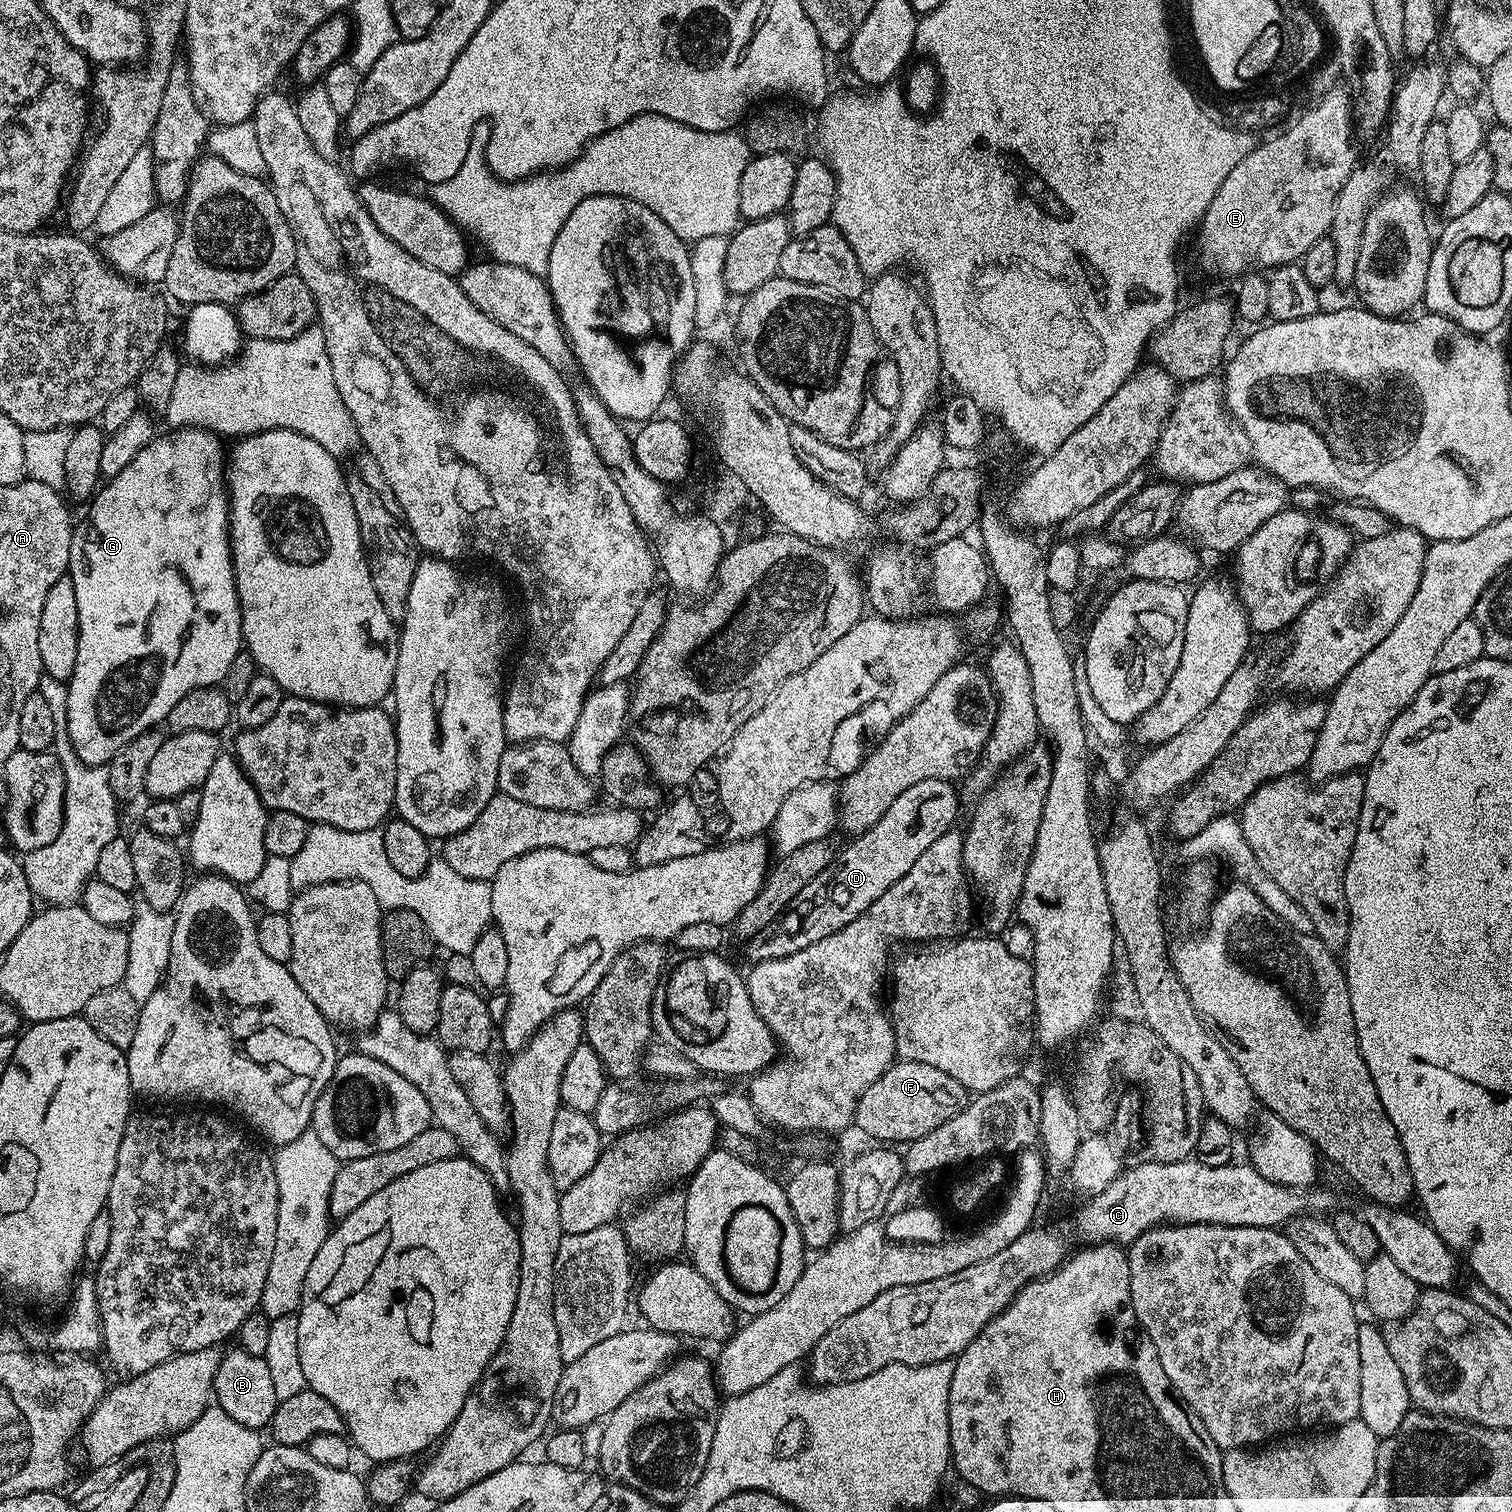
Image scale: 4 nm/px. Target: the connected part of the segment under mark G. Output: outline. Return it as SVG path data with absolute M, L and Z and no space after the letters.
M168 430L168 433L157 435L155 440L145 446L142 450L138 450L134 462L130 462L130 466L126 466L126 470L122 470L122 474L111 477L92 497L88 508L88 521L85 524L77 523L72 530L72 541L70 542L70 562L68 563L67 576L74 582L74 598L78 598L78 630L80 637L78 638L78 662L74 662L74 674L66 681L69 692L69 738L73 743L73 748L77 752L78 758L82 762L91 765L107 765L108 761L114 758L114 754L118 750L122 750L122 746L126 746L126 742L130 742L134 738L138 738L138 734L155 729L157 726L163 725L168 719L170 710L178 703L178 698L186 698L186 694L190 694L190 690L198 690L199 688L214 688L223 685L226 678L226 669L230 666L230 662L234 662L234 658L242 651L244 635L242 634L242 614L240 613L240 603L238 602L238 594L236 593L236 583L234 582L234 566L232 565L232 544L228 540L228 486L226 483L226 444L215 432L207 430Z

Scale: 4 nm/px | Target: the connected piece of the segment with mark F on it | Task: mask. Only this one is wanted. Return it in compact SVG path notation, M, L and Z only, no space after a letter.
M897 1059L880 1075L878 1082L871 1084L860 1095L854 1124L866 1135L873 1136L876 1139L873 1141L904 1146L922 1138L922 1134L930 1134L930 1130L942 1126L942 1122L954 1118L954 1114L961 1112L969 1099L968 1089L962 1086L962 1082L950 1078L950 1074L934 1066L926 1066L926 1062Z

